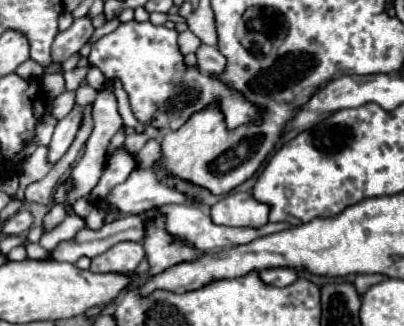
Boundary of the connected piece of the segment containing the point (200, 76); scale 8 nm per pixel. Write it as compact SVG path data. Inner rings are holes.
M129 21L121 23L113 33L103 35L93 43L89 53L89 67L97 67L109 81L119 79L129 95L129 105L133 115L141 125L151 125L155 129L177 131L183 127L191 115L217 105L225 115L227 129L233 131L241 125L261 125L261 109L251 103L241 91L231 89L217 77L203 73L197 65L185 67L185 55L177 45L177 31L165 25L153 25L151 21Z

